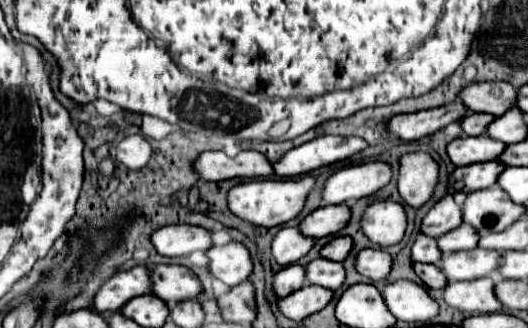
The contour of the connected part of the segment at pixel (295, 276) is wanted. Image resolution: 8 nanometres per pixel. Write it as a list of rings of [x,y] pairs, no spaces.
[[[290,264],[284,266],[272,280],[272,292],[278,298],[284,298],[286,294],[292,294],[294,290],[302,288],[306,284],[306,274],[304,274],[304,266],[298,264]]]

